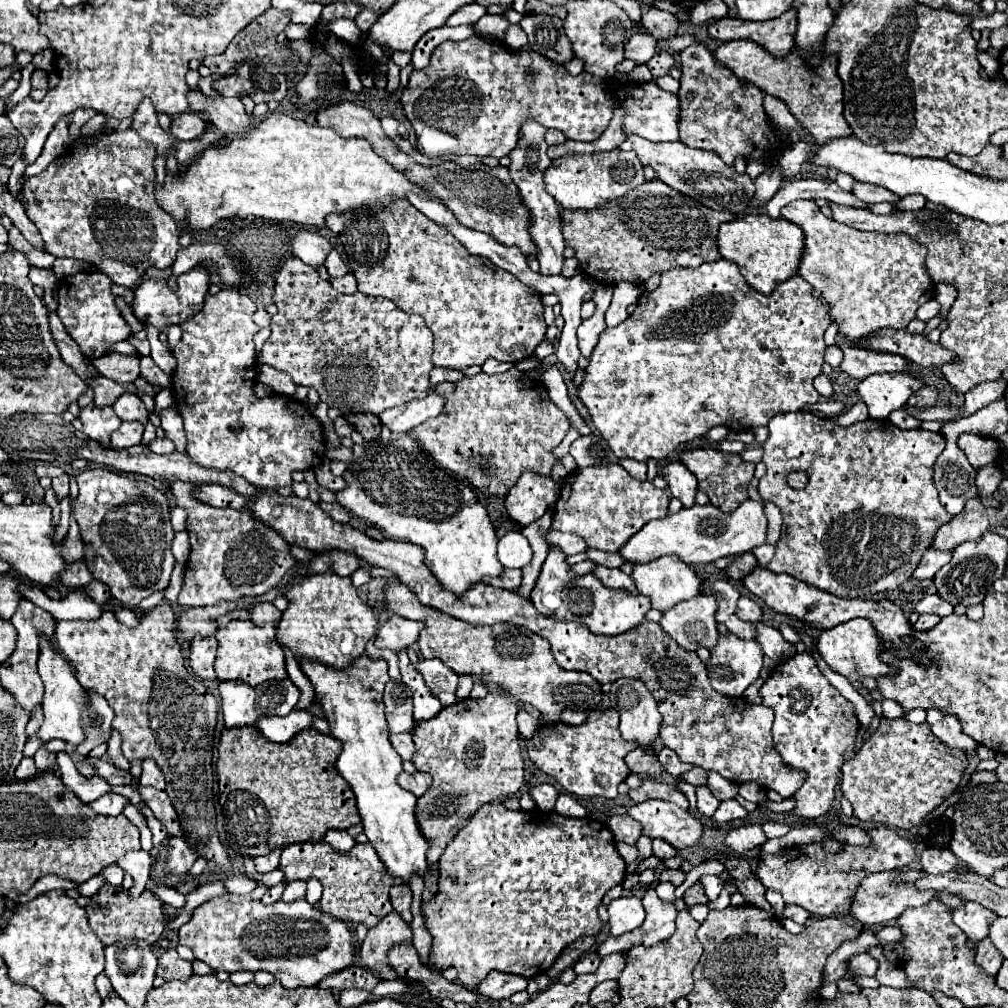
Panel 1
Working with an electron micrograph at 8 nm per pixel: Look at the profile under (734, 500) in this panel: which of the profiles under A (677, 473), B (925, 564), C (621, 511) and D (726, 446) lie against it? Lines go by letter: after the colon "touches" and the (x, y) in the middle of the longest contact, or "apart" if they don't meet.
A: touches (691, 471)
B: apart
C: apart
D: touches (725, 452)

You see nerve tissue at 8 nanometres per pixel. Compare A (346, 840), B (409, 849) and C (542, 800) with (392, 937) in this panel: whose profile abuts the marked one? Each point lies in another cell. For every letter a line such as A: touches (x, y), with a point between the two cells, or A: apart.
A: apart
B: apart
C: apart

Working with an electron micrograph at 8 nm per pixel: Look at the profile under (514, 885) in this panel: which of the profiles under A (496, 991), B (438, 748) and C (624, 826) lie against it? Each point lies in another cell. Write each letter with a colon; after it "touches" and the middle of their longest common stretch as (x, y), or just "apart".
A: touches (500, 972)
B: touches (466, 824)
C: touches (610, 831)

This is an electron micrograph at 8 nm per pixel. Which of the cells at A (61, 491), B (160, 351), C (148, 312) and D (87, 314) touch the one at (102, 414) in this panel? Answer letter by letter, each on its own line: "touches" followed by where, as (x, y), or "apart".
A: apart
B: apart
C: apart
D: apart

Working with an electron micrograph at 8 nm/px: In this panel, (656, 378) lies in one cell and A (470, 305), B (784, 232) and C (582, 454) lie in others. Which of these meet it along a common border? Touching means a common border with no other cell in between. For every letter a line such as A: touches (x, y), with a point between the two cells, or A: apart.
A: apart
B: touches (750, 284)
C: touches (607, 444)

